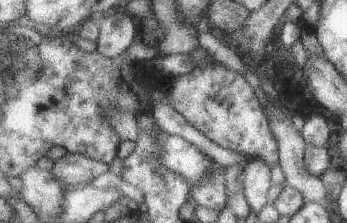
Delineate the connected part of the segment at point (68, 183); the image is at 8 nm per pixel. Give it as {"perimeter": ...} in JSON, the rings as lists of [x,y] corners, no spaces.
{"perimeter":[[[68,153],[55,161],[55,176],[66,187],[86,185],[107,174],[112,169],[109,163],[96,161],[81,153]]]}

